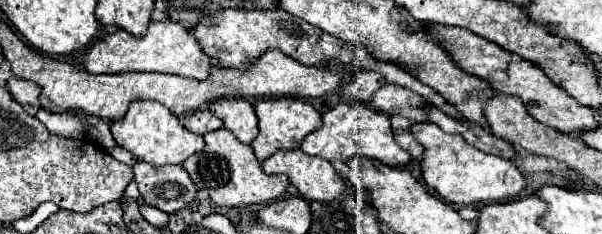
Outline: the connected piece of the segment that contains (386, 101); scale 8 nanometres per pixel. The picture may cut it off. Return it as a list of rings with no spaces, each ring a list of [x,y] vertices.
[[[387,83],[387,85],[379,87],[375,91],[375,95],[371,97],[369,105],[375,107],[377,111],[387,113],[387,115],[399,113],[399,115],[411,117],[415,121],[427,121],[425,113],[421,111],[425,101],[417,93],[413,93],[405,87],[399,87],[399,85],[389,85]]]

